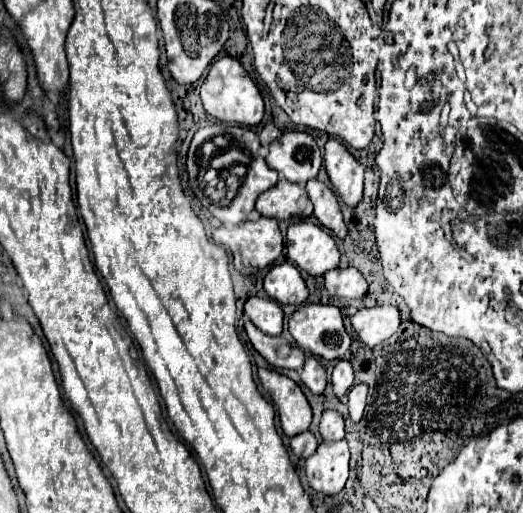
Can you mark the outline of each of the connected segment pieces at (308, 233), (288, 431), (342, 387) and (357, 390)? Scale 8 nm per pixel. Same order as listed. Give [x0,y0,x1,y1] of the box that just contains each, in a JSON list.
[[286,221,340,277],[258,369,312,437],[332,359,354,397],[348,383,368,421]]

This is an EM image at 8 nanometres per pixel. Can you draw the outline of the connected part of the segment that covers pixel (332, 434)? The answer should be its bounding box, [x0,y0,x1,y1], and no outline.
[320,411,344,441]

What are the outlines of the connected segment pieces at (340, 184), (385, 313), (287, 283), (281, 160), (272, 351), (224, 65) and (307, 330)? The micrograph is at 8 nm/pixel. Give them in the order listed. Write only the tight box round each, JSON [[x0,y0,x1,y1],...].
[[324,139,364,207],[350,305,400,347],[264,263,308,305],[266,131,322,185],[244,319,304,369],[200,57,264,127],[288,305,352,359]]

